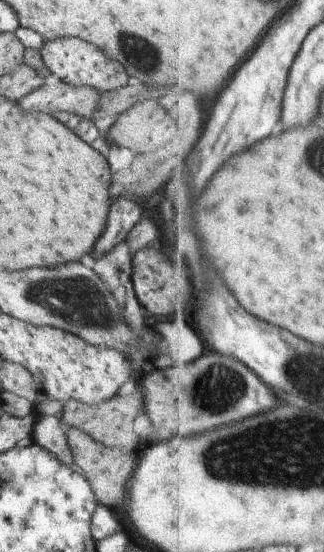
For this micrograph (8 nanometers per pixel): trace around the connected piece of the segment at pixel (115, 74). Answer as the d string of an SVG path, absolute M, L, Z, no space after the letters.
M54 40L54 42L44 42L41 47L40 55L42 63L51 74L65 84L74 87L87 87L98 92L106 92L120 88L126 82L126 72L122 70L122 66L118 62L110 62L106 60L94 46L82 42L82 40Z

